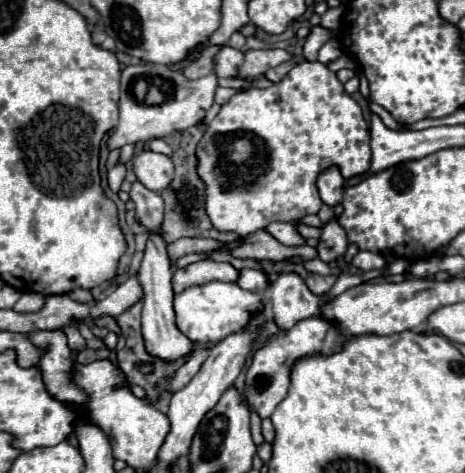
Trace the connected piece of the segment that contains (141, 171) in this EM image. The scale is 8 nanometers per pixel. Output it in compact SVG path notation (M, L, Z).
M142 150L134 156L134 174L146 188L160 192L172 182L174 166L172 160L164 154Z

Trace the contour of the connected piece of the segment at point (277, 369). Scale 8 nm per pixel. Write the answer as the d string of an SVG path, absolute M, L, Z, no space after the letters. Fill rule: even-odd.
M312 316L306 320L296 322L290 330L280 330L274 336L266 340L262 348L258 348L252 356L252 364L246 370L246 380L244 380L244 404L250 406L252 410L258 412L260 418L268 418L278 402L282 402L288 394L290 386L290 368L296 360L302 356L322 352L322 354L334 354L340 350L340 346L348 340L348 336L340 334L338 328L332 322L326 322L320 316Z

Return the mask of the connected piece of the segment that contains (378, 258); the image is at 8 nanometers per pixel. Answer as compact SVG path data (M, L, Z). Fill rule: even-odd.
M358 252L358 260L352 260L352 264L360 270L374 270L374 268L384 268L388 266L386 258L382 254L374 254L374 252Z

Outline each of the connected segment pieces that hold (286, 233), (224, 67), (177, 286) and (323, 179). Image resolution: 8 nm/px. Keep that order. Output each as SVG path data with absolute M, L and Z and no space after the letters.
M272 222L272 224L266 226L266 230L268 230L278 242L282 242L282 244L286 244L286 246L300 246L300 244L306 242L306 240L298 234L296 226L294 226L294 224L288 224L288 222Z
M220 46L218 54L214 56L214 74L218 78L232 78L242 66L242 60L244 60L244 54L240 50L230 46Z
M200 260L200 262L194 262L194 264L182 268L182 270L176 270L172 284L174 284L174 292L180 294L190 286L202 286L202 284L208 284L214 280L236 282L238 278L240 278L240 270L236 270L232 264Z
M330 166L328 170L324 170L324 174L320 174L320 178L316 180L318 194L322 202L328 206L342 202L342 186L344 186L344 178L340 170L336 170L336 166Z

